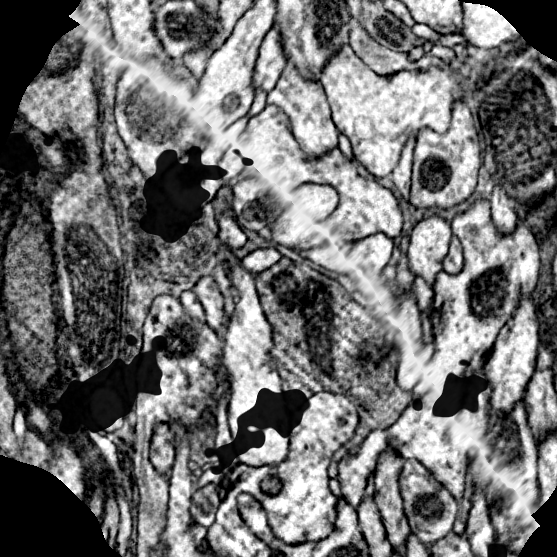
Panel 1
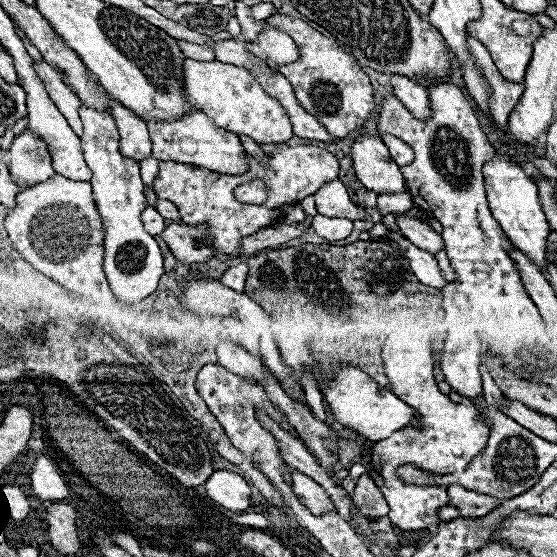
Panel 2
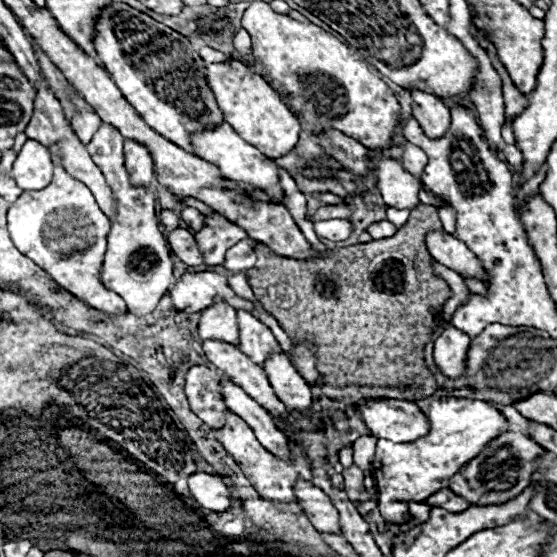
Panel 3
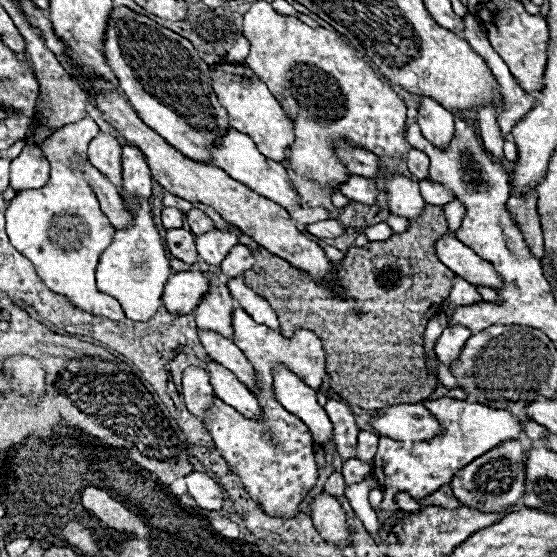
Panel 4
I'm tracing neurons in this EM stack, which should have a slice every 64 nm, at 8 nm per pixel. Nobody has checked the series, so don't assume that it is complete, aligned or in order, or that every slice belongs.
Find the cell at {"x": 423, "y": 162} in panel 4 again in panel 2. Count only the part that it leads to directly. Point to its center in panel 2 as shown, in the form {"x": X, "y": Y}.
{"x": 402, "y": 153}

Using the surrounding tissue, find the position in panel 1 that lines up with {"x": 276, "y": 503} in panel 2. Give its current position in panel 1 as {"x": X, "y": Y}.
{"x": 130, "y": 446}

